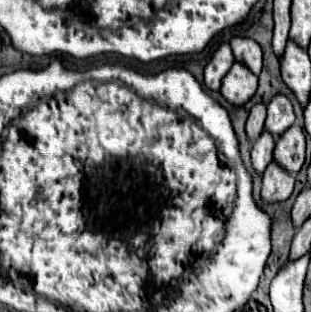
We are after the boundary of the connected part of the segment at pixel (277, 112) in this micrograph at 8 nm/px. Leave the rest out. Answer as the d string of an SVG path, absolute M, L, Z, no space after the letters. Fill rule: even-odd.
M278 94L270 104L268 104L268 116L264 128L278 140L280 134L284 134L290 126L294 124L294 110L288 98Z

